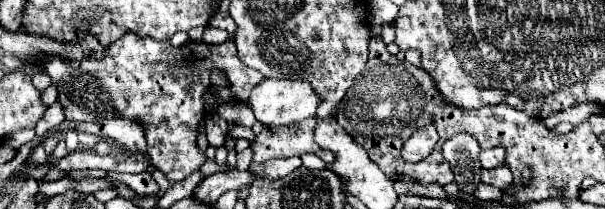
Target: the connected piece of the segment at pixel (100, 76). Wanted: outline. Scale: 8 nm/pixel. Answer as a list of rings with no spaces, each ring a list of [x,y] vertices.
[[[126,33],[126,37],[120,37],[106,49],[102,61],[62,61],[50,57],[44,65],[44,71],[58,87],[58,101],[64,107],[66,119],[98,119],[114,111],[116,117],[144,125],[152,165],[156,165],[170,183],[184,179],[184,175],[198,171],[206,163],[206,155],[198,149],[198,127],[204,117],[204,93],[210,89],[208,75],[212,69],[226,71],[232,95],[238,97],[238,101],[248,101],[254,85],[264,79],[262,73],[240,63],[232,39],[220,45],[190,41],[184,47],[172,47],[168,41]]]

